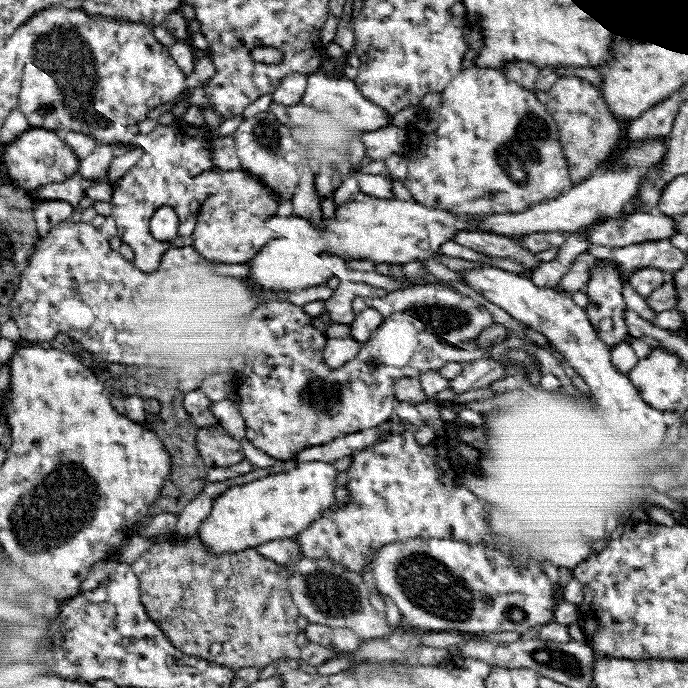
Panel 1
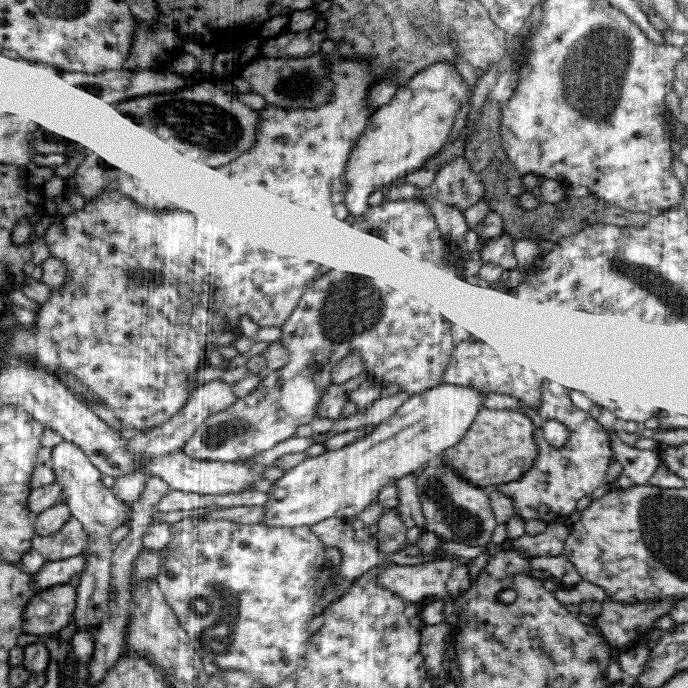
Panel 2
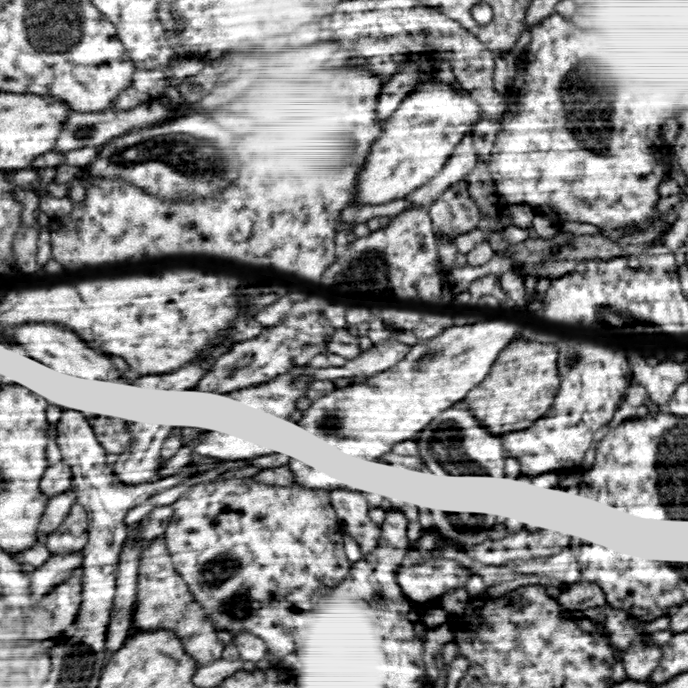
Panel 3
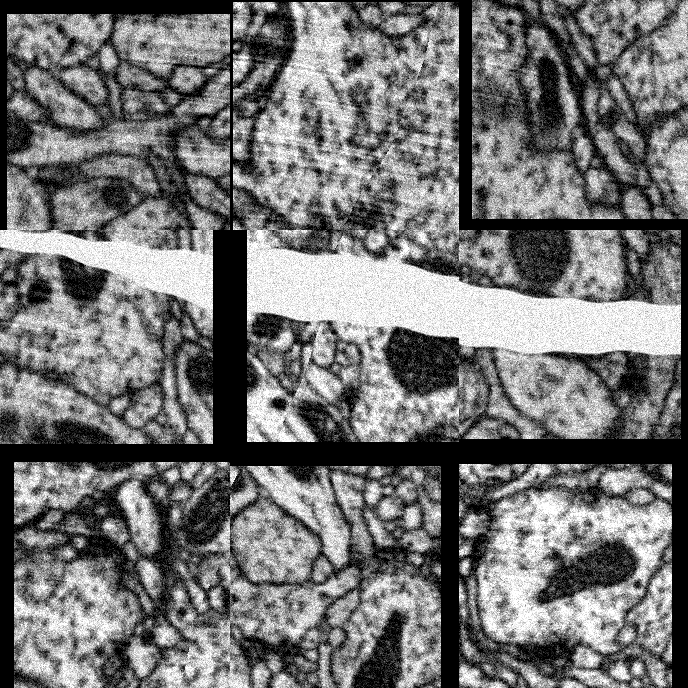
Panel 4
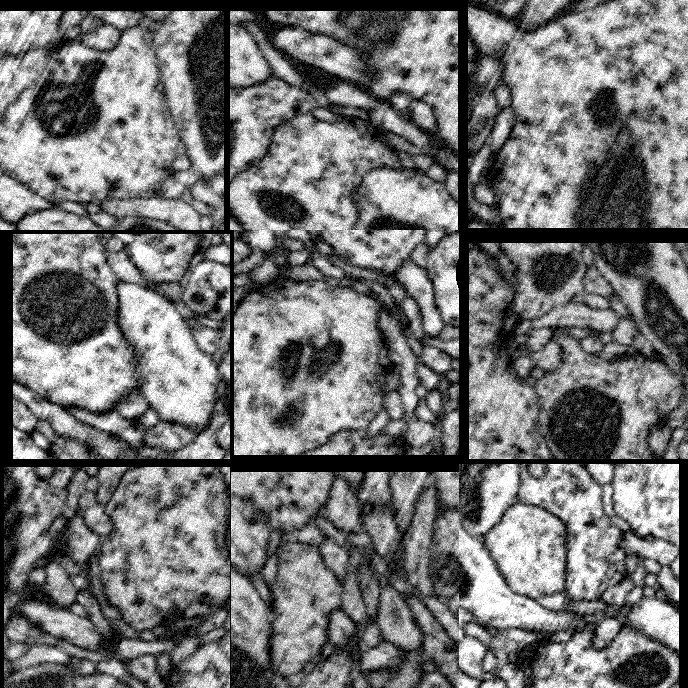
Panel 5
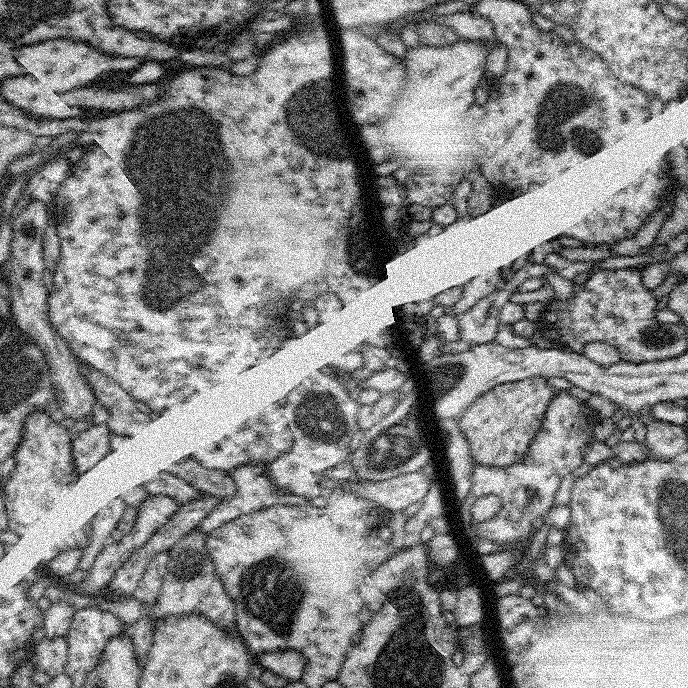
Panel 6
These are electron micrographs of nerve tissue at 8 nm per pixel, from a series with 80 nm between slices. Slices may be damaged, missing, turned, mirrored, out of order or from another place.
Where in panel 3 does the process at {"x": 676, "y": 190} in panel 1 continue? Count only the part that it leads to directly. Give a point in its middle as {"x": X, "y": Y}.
{"x": 50, "y": 617}

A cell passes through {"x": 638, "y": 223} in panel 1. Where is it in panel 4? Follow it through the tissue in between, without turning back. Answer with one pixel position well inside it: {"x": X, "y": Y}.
{"x": 87, "y": 84}

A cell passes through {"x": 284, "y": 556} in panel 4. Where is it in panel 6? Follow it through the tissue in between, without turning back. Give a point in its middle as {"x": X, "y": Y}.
{"x": 503, "y": 420}

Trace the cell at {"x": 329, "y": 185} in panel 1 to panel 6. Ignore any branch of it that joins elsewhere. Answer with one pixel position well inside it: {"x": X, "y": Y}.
{"x": 408, "y": 675}

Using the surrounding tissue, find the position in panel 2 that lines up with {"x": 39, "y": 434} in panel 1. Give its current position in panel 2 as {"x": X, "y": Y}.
{"x": 633, "y": 133}

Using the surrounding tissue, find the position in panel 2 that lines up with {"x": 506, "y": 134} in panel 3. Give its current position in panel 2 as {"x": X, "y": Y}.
{"x": 516, "y": 104}

